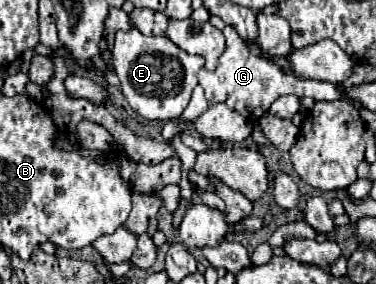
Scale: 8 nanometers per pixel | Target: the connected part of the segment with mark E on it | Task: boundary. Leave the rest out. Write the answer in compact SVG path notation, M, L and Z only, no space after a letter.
M137 28L115 32L113 70L119 76L121 92L129 106L147 120L179 118L197 86L197 72L203 68L201 56L179 50L167 36L145 36Z

